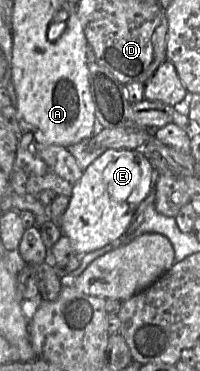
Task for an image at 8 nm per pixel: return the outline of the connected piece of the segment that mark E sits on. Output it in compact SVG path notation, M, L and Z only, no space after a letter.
M107 149L97 157L74 185L68 207L59 224L62 234L70 239L76 254L93 252L126 234L136 209L154 189L155 178L156 173L152 163L140 149Z

